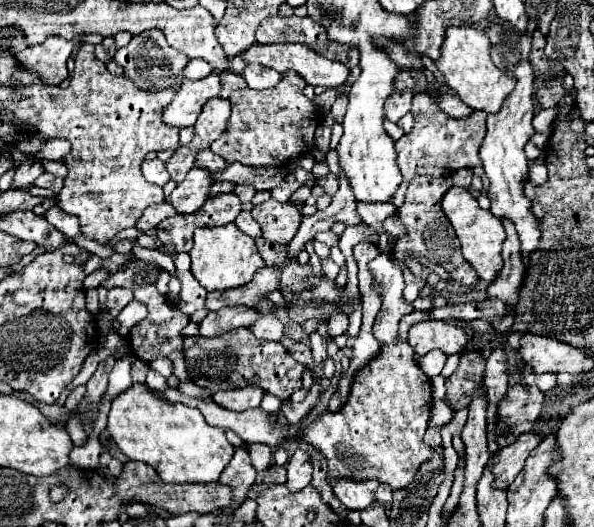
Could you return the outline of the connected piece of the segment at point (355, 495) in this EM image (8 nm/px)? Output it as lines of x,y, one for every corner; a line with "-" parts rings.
335,479
333,491
335,497
347,507
363,511
375,503
375,491
379,481
355,481
355,479

